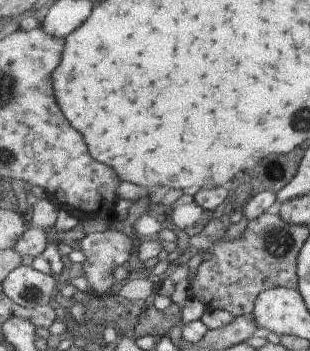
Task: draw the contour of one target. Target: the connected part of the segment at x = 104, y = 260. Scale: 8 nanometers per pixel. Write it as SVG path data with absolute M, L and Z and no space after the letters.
M107 229L106 231L89 233L82 239L81 252L86 257L83 262L83 276L90 284L91 292L105 295L113 286L113 270L124 266L133 252L131 236Z

